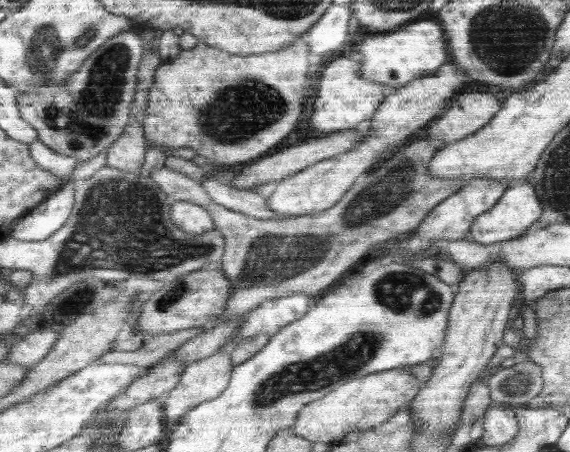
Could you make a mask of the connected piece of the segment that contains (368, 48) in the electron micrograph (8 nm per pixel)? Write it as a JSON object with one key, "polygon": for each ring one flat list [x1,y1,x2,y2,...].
{"polygon":[[432,18,410,21,391,31,370,32,362,40,358,40,358,44,354,44,354,50,358,52,358,55,362,54,362,60,359,63,359,76,364,81,376,82,394,91,402,89,420,78,434,75,442,68,444,62,450,60,447,54,448,48,446,48,446,32]]}

